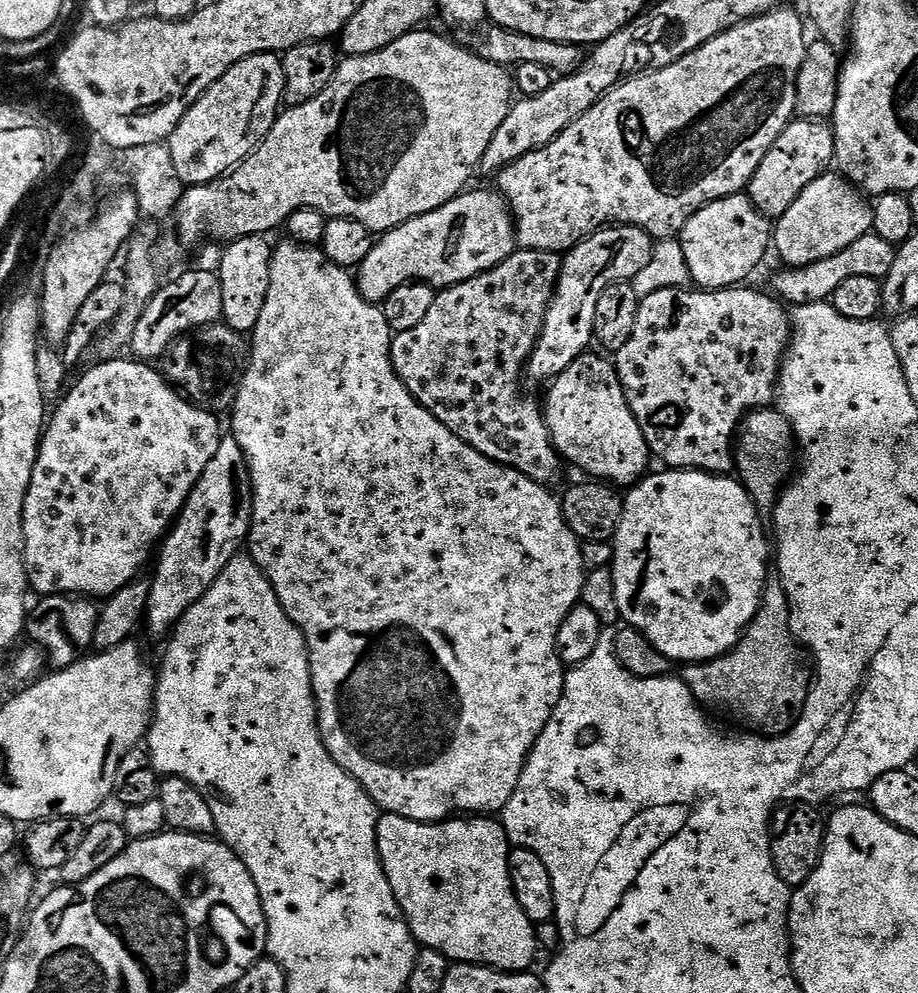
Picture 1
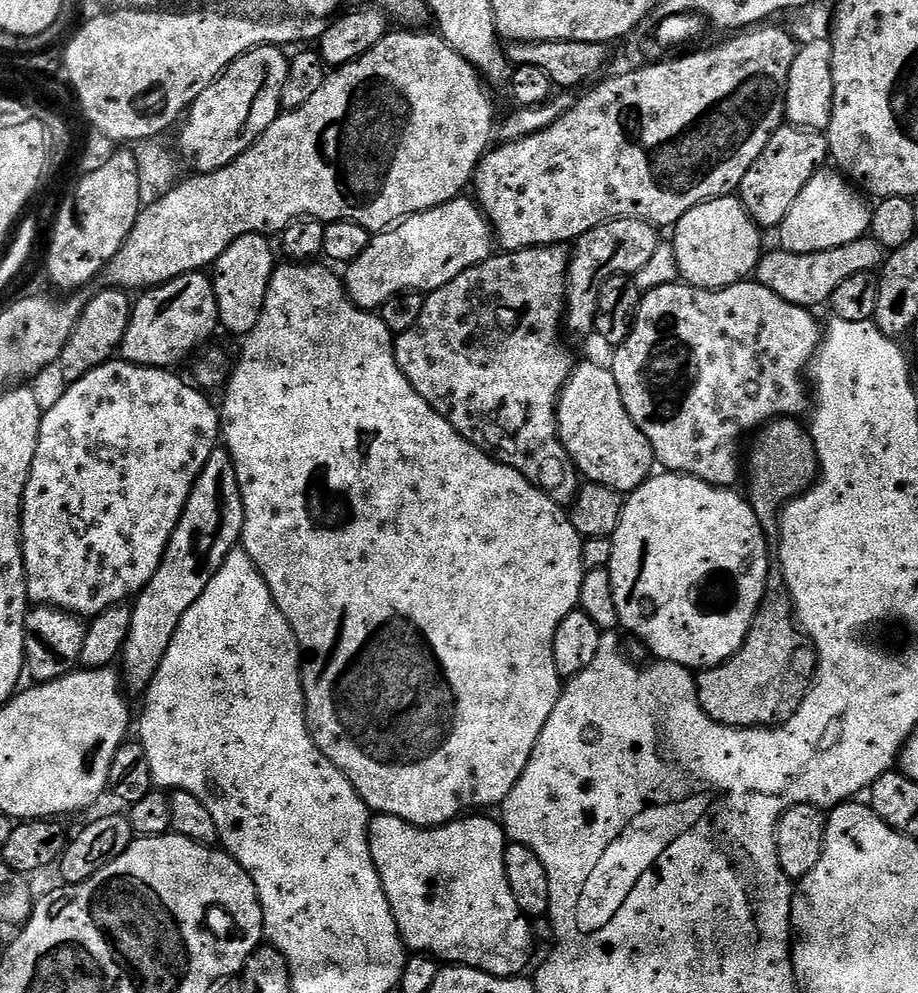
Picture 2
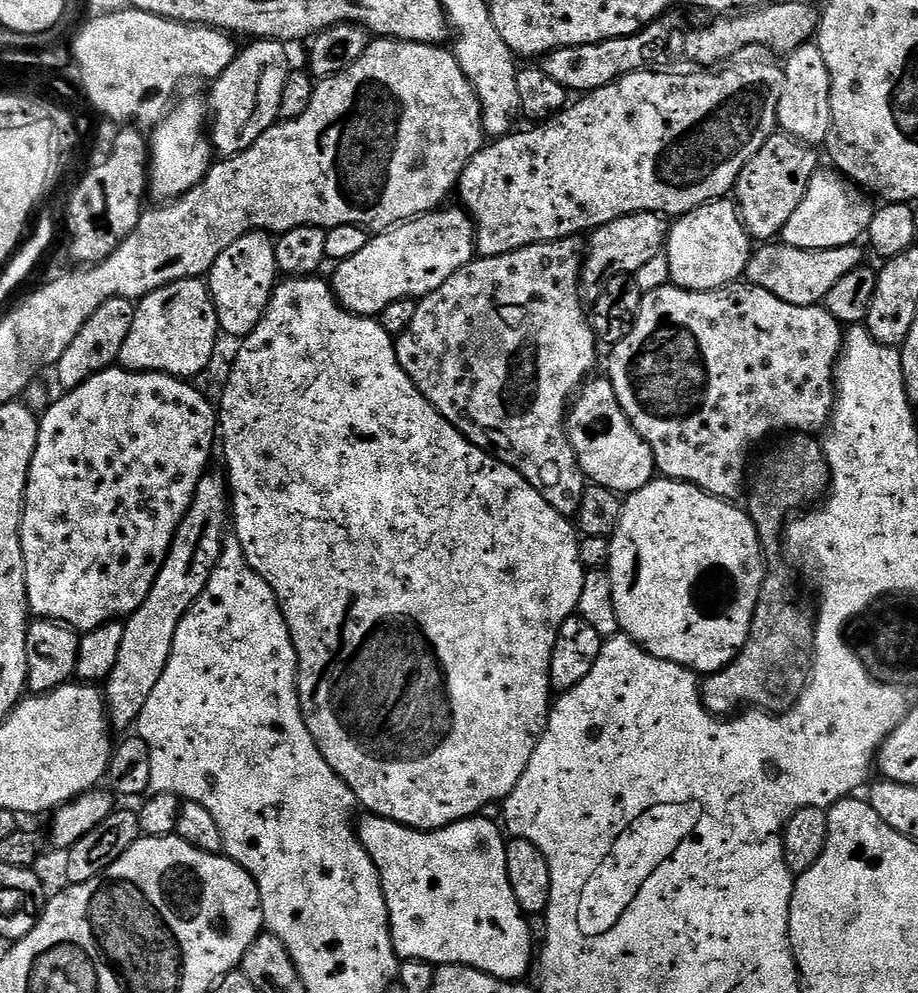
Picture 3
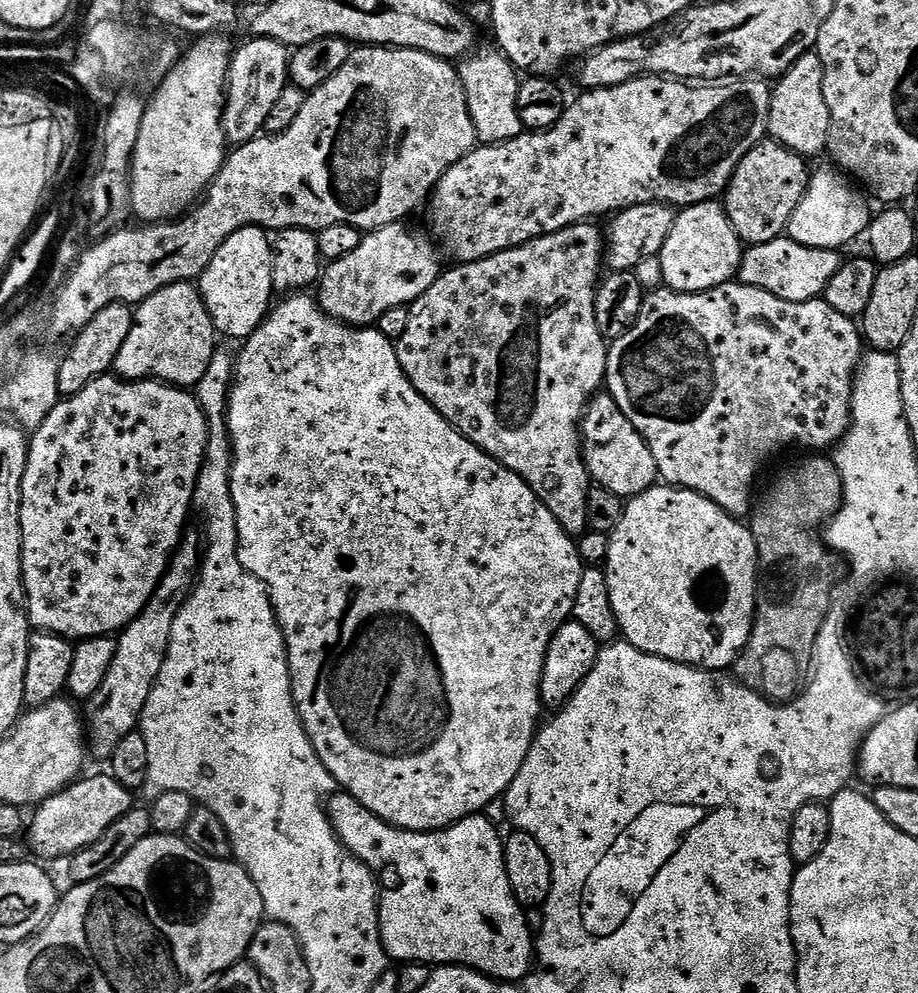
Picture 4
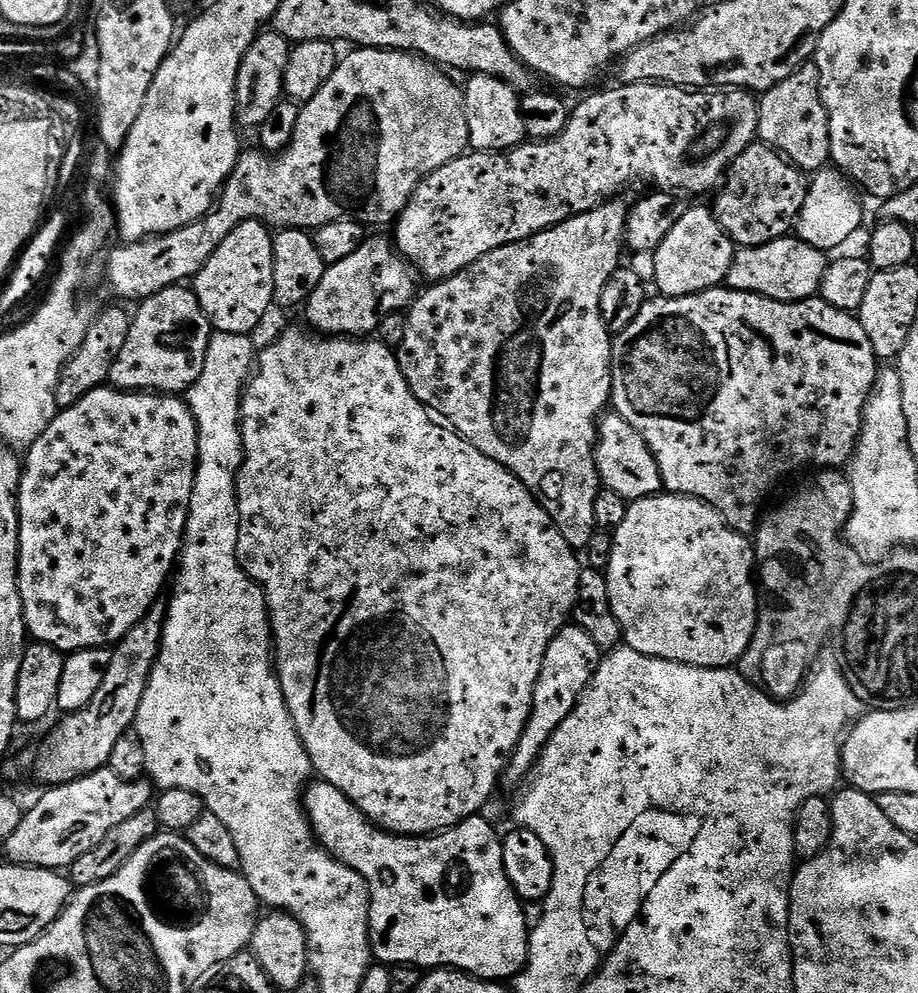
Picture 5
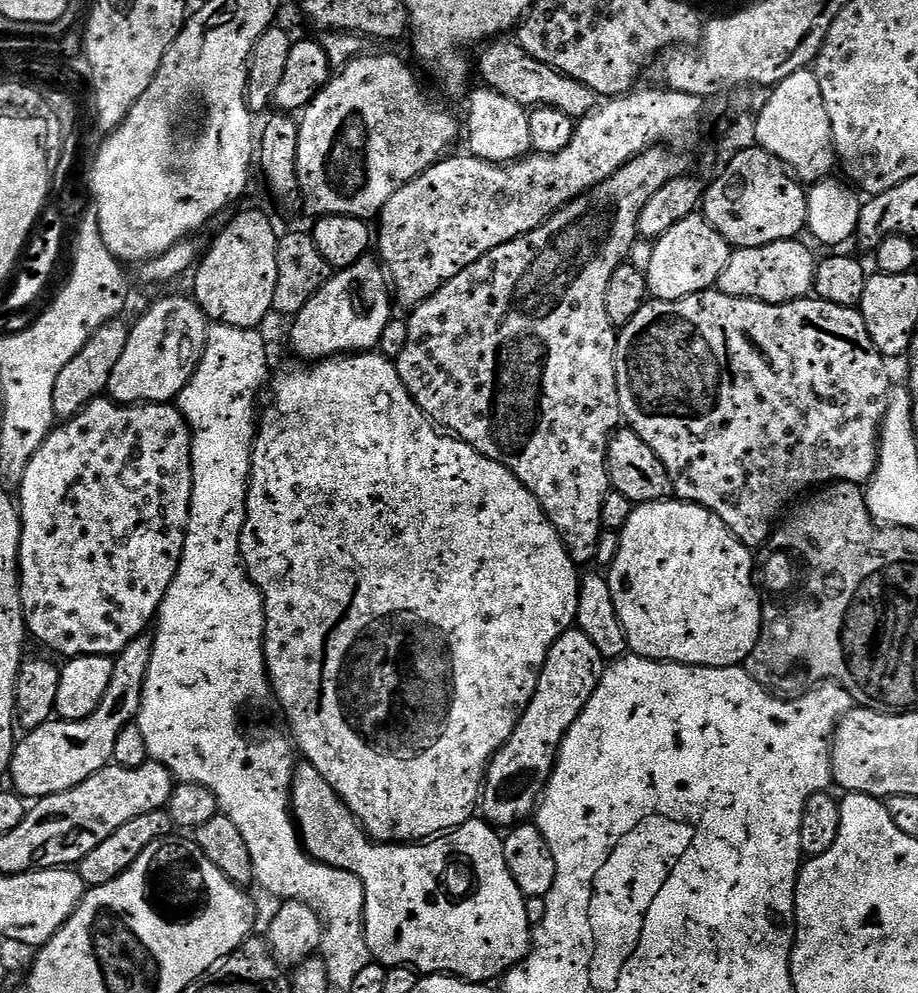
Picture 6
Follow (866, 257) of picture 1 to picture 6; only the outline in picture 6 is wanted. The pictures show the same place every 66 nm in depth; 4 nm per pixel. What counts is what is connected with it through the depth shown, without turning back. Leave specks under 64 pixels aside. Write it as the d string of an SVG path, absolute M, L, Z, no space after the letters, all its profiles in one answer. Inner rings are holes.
M799 239L794 240L783 240L782 242L774 242L770 246L758 246L757 248L738 248L733 251L730 262L726 262L726 270L722 270L720 275L720 283L718 285L719 291L730 294L731 296L737 296L743 300L761 300L767 304L788 304L792 300L803 300L813 291L812 283L816 277L816 266L818 263L817 257L812 257L812 252L807 248L806 245L800 244Z

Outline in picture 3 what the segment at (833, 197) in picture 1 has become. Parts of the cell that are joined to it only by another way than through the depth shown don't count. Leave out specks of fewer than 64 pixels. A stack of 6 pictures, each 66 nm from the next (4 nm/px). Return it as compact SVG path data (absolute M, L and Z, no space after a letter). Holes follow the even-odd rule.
M817 170L802 202L798 202L798 210L794 210L794 214L790 214L790 222L786 222L782 233L783 243L802 250L830 250L855 244L870 226L874 211L871 202L873 203L847 176L842 176L835 170Z

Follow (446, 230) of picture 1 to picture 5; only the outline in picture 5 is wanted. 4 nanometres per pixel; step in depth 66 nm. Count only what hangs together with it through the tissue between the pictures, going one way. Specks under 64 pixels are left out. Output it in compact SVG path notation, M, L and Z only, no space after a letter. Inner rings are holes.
M369 235L347 258L342 262L334 262L327 265L322 274L322 282L314 286L308 303L303 305L302 313L309 329L323 334L329 338L368 338L379 329L382 318L386 318L391 312L407 309L418 295L416 288L417 277L414 269L399 252L391 239L383 240L380 236Z

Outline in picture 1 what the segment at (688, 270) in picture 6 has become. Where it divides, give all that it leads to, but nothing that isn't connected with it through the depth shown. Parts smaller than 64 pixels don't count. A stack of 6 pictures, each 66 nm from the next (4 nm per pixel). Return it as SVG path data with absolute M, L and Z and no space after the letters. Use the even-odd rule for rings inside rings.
M747 194L727 196L698 210L680 231L682 254L690 266L691 283L700 290L735 288L764 260L774 244L774 224L756 209Z

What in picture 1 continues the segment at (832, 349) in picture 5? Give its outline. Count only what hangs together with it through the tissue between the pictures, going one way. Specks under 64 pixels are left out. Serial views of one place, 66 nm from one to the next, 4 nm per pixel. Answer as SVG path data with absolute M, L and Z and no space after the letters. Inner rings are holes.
M737 286L715 290L667 288L643 297L630 342L615 353L616 372L630 410L642 426L649 453L665 460L672 470L711 472L714 476L734 468L734 437L749 412L769 407L777 399L780 366L793 339L787 307L775 295Z

